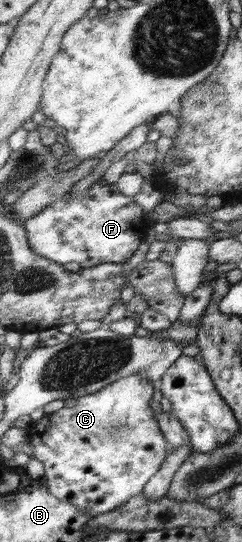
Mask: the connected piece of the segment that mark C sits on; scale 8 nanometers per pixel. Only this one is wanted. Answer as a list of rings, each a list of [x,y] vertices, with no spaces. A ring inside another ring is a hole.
[[[131,374],[96,393],[69,398],[60,411],[45,414],[40,420],[32,422],[27,429],[28,442],[33,445],[32,457],[44,465],[43,480],[47,482],[49,492],[61,500],[77,504],[79,510],[95,517],[124,505],[133,495],[144,491],[145,485],[164,465],[167,457],[167,441],[151,408],[153,395],[155,389],[147,376]]]

